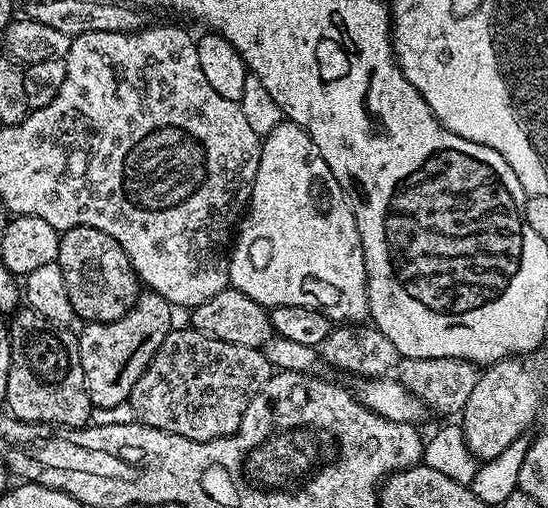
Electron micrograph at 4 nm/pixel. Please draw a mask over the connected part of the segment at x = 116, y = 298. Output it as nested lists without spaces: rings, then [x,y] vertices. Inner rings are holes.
[[[74,227],[60,233],[58,243],[58,255],[56,262],[62,267],[62,279],[66,279],[66,295],[70,299],[70,307],[81,322],[90,321],[117,321],[122,319],[134,307],[134,303],[140,298],[142,282],[136,276],[136,271],[126,251],[110,235],[98,231],[94,227]]]

